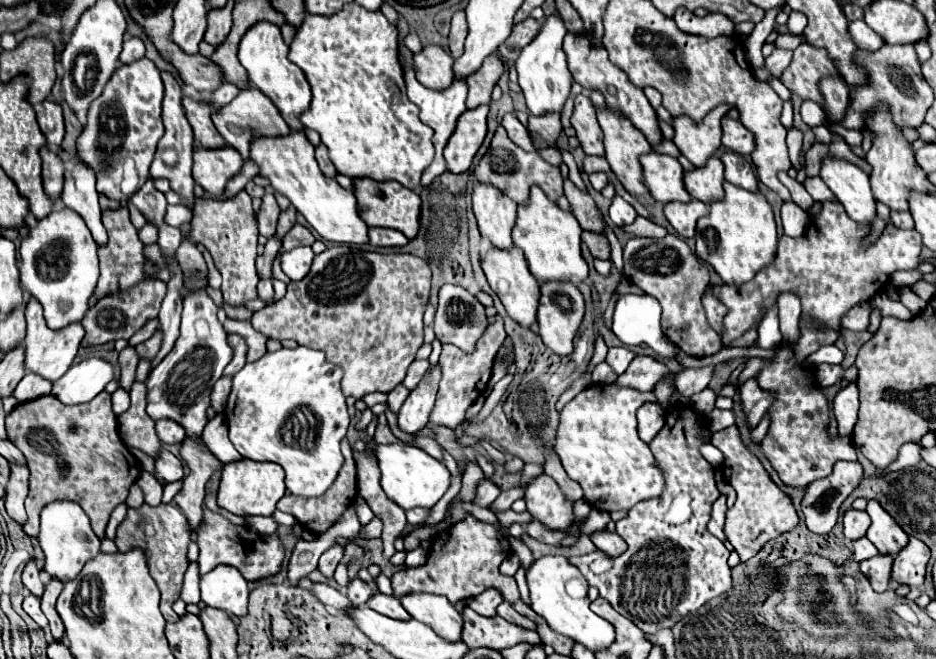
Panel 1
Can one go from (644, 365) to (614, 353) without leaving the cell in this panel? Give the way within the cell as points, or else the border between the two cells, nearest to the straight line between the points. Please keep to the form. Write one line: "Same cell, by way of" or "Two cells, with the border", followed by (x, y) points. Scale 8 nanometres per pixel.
Two cells, with the border (619, 376), (625, 373), (625, 370), (629, 368), (629, 364), (631, 364), (631, 360), (633, 360), (633, 358), (635, 358), (636, 356)

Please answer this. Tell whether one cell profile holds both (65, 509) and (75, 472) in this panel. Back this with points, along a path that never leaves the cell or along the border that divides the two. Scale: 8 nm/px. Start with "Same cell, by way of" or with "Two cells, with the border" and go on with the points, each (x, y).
Two cells, with the border (40, 521), (40, 513), (49, 502), (54, 502), (58, 499), (69, 499), (81, 505), (81, 508), (87, 513), (90, 523)

